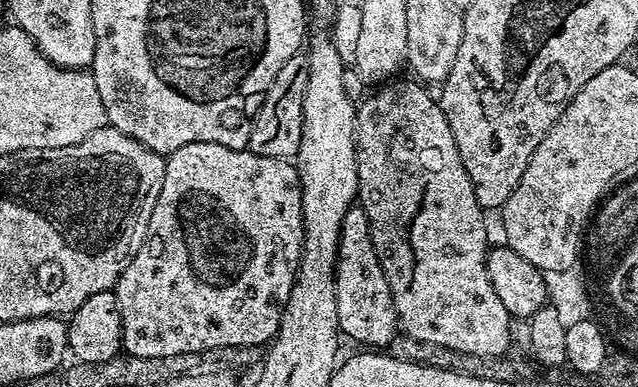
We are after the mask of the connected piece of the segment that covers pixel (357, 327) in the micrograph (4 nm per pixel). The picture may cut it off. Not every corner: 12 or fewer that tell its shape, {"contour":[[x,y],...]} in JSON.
{"contour":[[365,209],[341,221],[340,332],[383,349],[400,330]]}

